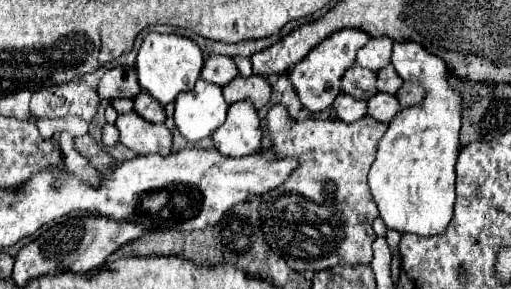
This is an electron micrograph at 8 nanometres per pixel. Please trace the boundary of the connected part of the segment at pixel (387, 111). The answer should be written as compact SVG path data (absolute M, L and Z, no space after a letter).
M374 94L374 98L368 98L368 114L372 118L378 118L378 122L390 122L394 114L400 110L398 100L392 94Z

